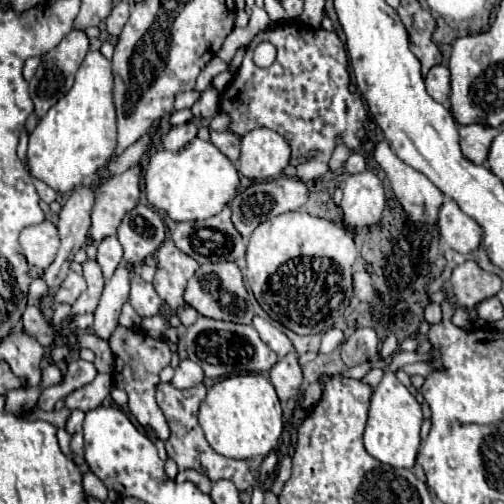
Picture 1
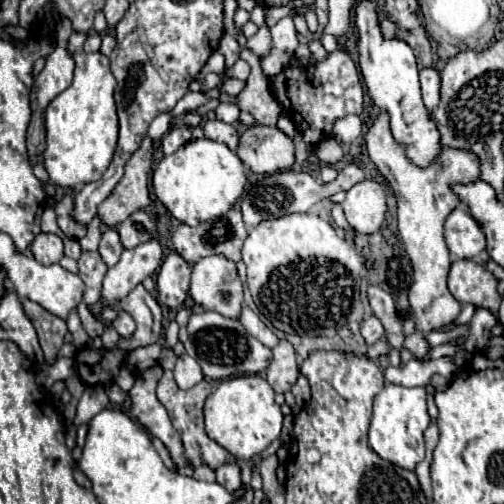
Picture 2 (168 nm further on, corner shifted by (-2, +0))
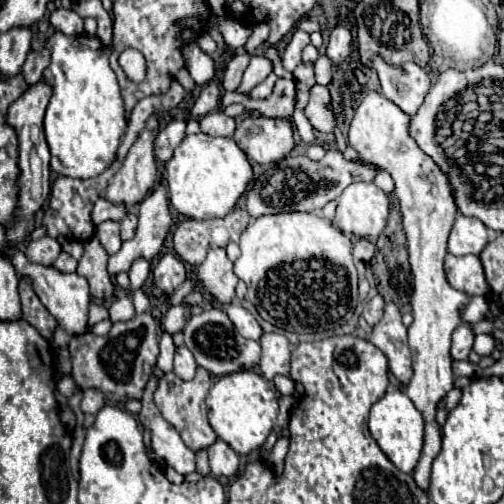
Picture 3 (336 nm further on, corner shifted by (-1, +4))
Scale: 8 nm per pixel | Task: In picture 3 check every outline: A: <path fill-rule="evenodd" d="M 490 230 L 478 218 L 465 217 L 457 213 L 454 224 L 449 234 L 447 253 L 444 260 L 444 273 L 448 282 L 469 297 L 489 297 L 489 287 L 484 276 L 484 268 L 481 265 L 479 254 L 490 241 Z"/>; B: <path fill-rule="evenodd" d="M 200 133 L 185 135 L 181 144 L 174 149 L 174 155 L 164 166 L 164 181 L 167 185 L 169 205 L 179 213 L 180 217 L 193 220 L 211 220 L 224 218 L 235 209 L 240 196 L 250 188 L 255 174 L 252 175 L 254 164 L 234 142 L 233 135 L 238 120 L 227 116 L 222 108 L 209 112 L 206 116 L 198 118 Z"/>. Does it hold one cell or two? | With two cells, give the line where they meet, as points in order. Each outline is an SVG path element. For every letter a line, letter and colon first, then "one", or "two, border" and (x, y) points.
A: two, border (447, 253), (453, 255), (473, 254), (478, 256)
B: two, border (201, 132), (214, 136), (232, 137)

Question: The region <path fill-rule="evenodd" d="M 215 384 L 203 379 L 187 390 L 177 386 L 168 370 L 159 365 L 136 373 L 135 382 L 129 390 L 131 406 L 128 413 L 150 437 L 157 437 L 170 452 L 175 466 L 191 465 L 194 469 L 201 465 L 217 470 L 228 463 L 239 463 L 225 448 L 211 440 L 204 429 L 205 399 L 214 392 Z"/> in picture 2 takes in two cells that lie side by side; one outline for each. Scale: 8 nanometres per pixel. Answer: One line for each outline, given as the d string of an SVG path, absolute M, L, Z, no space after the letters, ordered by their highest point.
M156 364L136 373L135 382L129 390L131 406L128 413L133 417L150 437L157 437L170 452L175 466L188 465L183 455L183 445L180 434L177 433L165 406L159 402L156 389L159 379L162 378L164 368Z
M164 369L162 378L159 379L159 383L156 389L156 395L167 409L169 419L177 433L181 436L183 445L183 455L187 459L188 465L191 465L194 469L201 465L209 466L209 468L217 470L220 466L224 466L228 463L239 463L225 448L219 446L217 442L211 440L204 429L204 404L205 399L214 392L215 384L208 380L203 379L187 390L182 390L177 386L174 377L171 376L168 370Z

